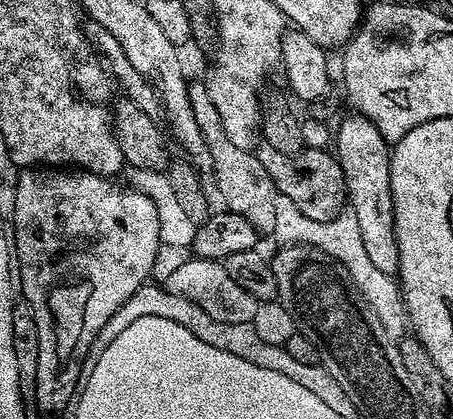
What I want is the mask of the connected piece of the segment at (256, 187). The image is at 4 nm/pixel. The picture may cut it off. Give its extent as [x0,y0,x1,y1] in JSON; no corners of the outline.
[188,81,280,235]

